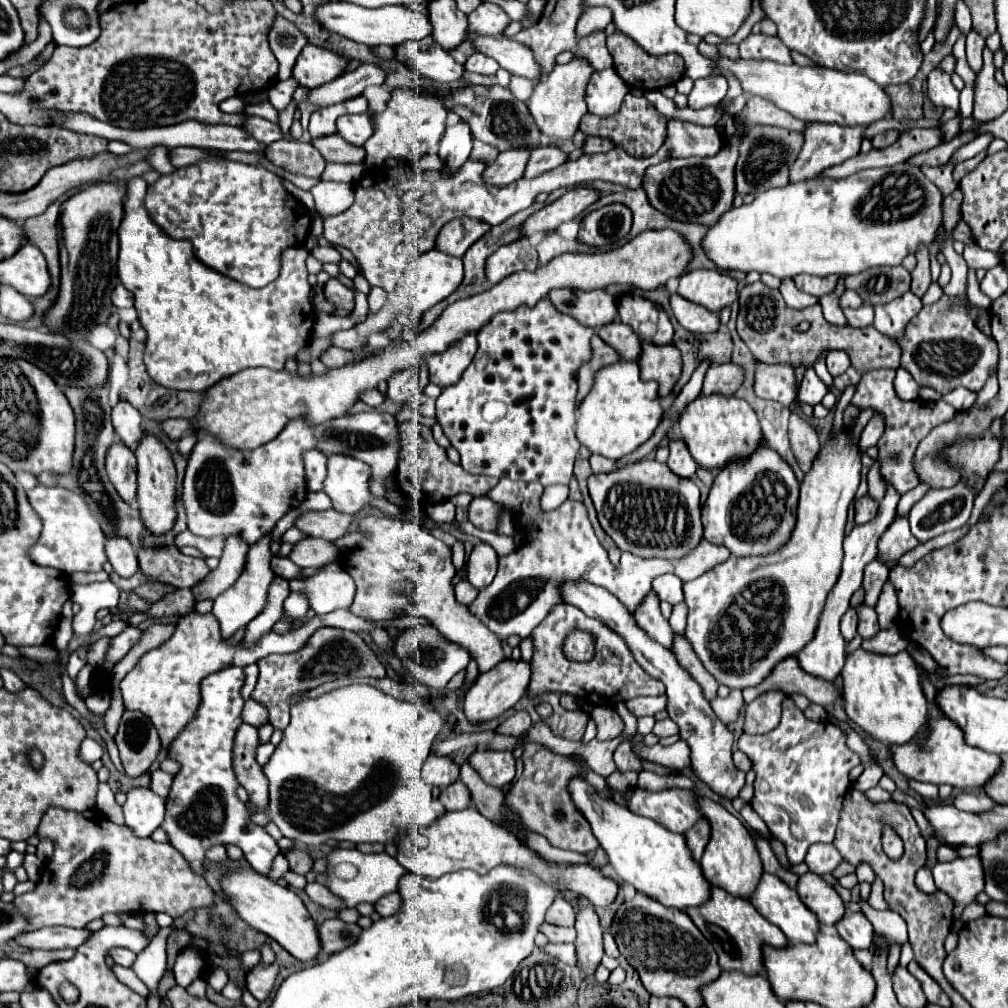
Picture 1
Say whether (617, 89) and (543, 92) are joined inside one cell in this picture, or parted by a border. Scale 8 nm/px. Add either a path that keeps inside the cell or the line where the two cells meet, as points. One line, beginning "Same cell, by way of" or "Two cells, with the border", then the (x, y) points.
Two cells, with the border (588, 111), (588, 106), (585, 100), (585, 92), (587, 84), (589, 83), (589, 80), (591, 79), (591, 76), (593, 75), (594, 71)

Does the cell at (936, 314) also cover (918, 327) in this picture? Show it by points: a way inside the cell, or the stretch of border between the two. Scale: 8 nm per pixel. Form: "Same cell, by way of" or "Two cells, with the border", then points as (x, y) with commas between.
Same cell, by way of (927, 322)

